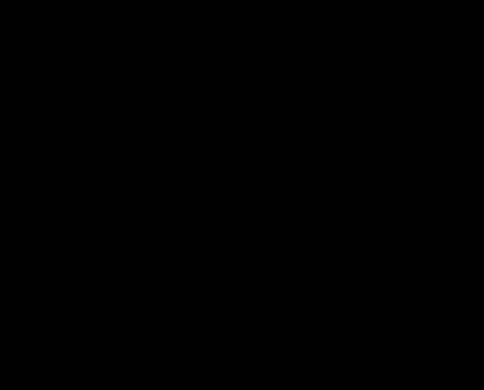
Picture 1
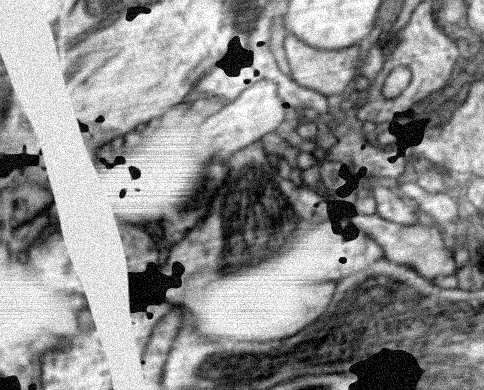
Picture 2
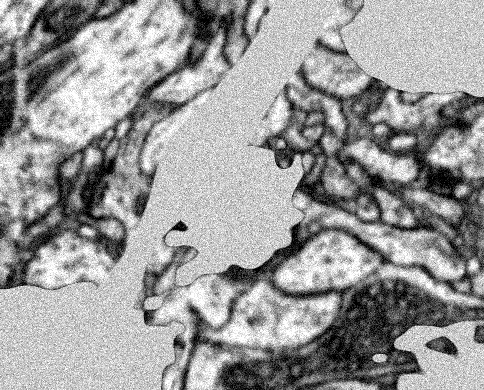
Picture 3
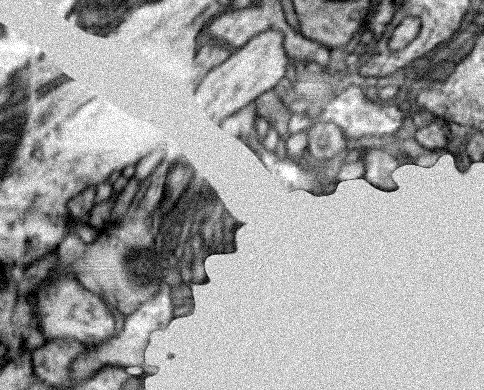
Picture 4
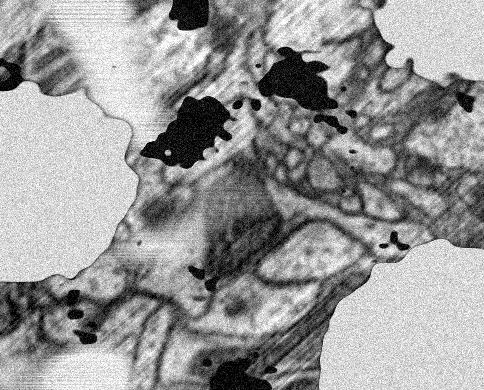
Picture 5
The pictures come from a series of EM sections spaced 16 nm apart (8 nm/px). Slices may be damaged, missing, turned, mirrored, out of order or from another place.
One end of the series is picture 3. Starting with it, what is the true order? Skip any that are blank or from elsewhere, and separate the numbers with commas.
3, 5, 2, 4

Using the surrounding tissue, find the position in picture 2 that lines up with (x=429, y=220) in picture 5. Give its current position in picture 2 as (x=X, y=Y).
(x=438, y=224)

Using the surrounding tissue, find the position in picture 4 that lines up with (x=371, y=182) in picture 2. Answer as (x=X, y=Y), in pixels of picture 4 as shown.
(x=363, y=142)

